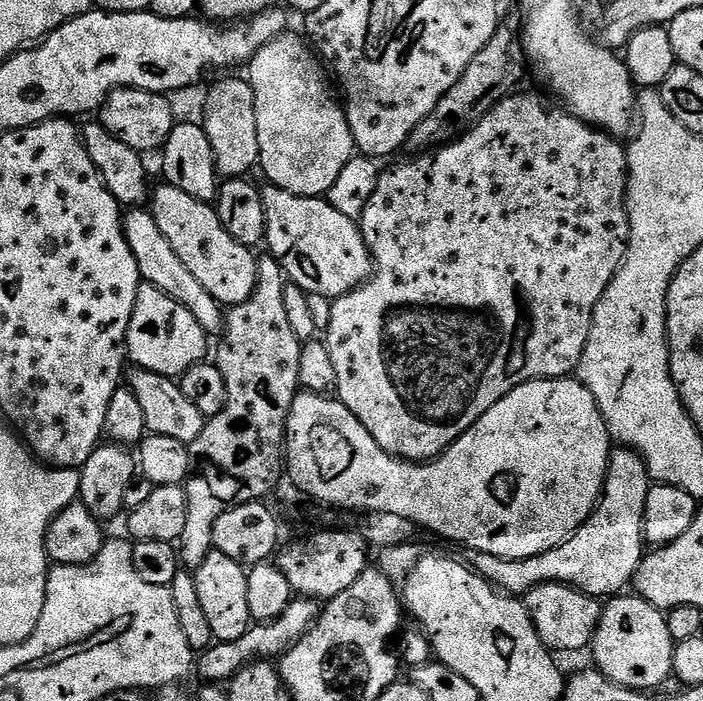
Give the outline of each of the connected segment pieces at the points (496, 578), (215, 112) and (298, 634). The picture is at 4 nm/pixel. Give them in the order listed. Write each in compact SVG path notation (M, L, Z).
M623 446L613 447L608 455L604 489L596 509L586 522L562 546L534 558L503 560L494 554L482 554L473 548L462 559L480 576L486 577L500 591L522 598L534 586L565 584L587 596L611 598L621 595L636 579L636 571L646 555L643 515L650 487L648 467L637 452Z
M247 79L220 80L208 92L204 100L202 123L206 138L214 150L214 162L217 173L224 178L244 178L251 168L260 162L258 150L258 122L254 114L254 90Z
M294 598L278 618L253 623L252 627L242 634L242 638L234 638L234 642L225 644L216 642L205 652L199 653L194 664L194 672L198 677L209 680L212 684L230 682L248 664L257 662L272 662L290 651L302 637L316 625L322 608L317 601L307 598Z

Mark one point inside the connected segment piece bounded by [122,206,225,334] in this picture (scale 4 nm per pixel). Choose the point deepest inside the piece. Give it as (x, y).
(158, 265)

